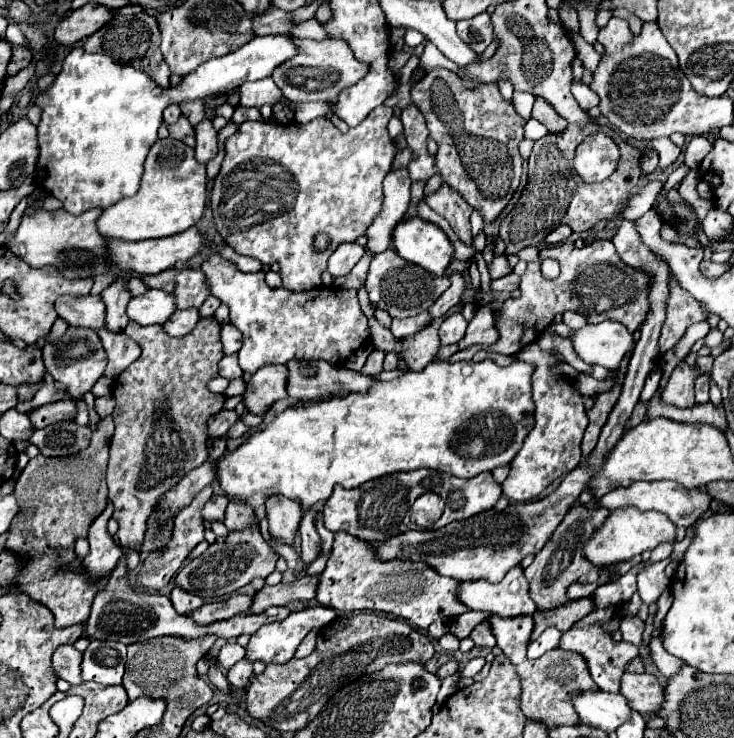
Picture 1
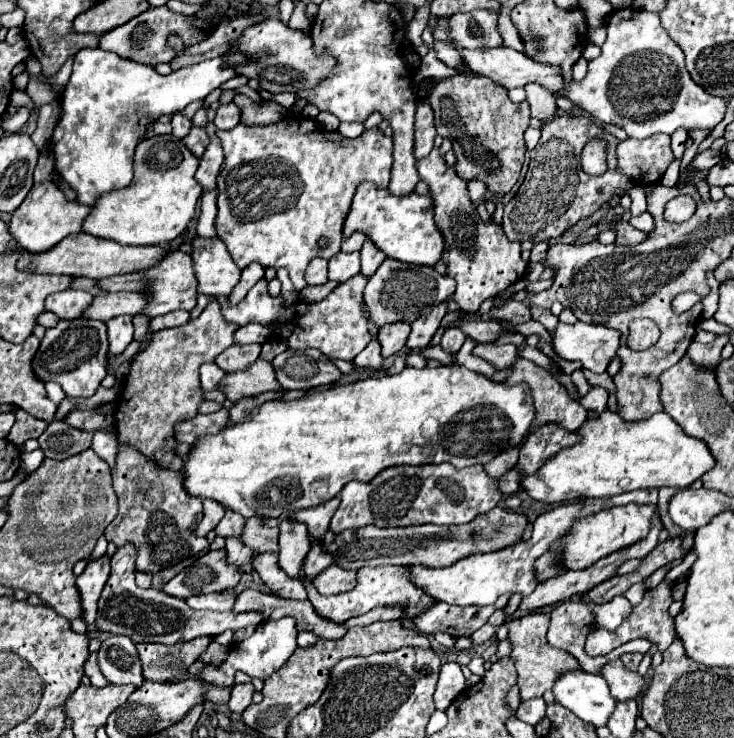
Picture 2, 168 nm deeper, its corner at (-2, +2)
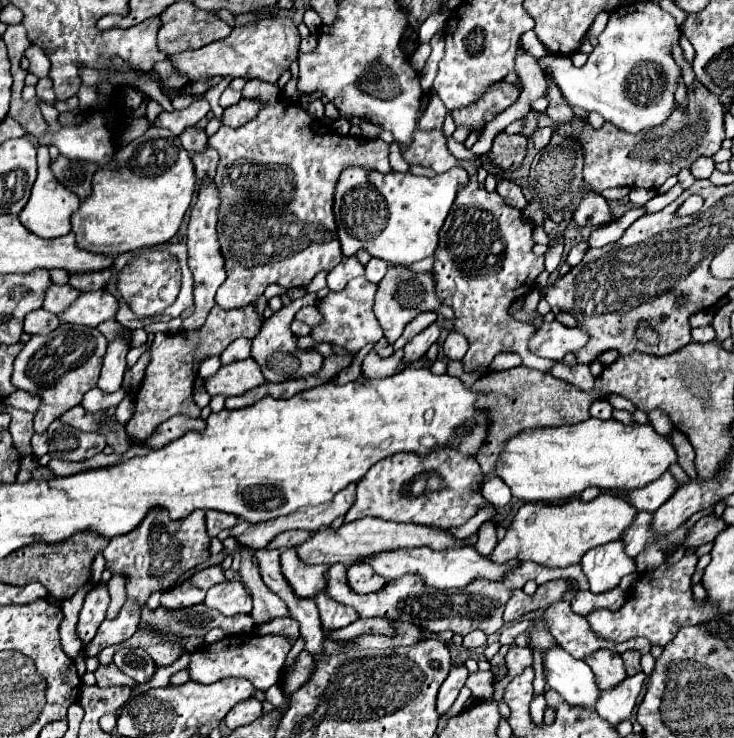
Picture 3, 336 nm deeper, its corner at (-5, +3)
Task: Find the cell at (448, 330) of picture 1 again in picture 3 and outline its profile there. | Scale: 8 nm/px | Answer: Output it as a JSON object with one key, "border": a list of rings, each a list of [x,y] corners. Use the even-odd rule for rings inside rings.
{"border":[[[450,331],[444,345],[442,345],[442,353],[444,357],[448,359],[462,359],[468,351],[468,341],[464,335],[456,333],[456,331]]]}

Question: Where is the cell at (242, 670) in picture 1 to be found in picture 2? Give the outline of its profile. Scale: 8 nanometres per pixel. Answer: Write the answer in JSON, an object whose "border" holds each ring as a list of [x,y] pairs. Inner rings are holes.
{"border":[[[235,684],[227,708],[233,714],[241,714],[251,704],[251,696],[253,696],[253,684]]]}

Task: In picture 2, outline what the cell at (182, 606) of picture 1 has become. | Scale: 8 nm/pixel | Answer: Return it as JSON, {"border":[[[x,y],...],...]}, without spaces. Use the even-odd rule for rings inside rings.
{"border":[[[225,590],[225,592],[213,592],[213,594],[205,594],[205,596],[191,596],[187,598],[187,604],[193,610],[217,610],[217,612],[227,612],[233,608],[237,600],[237,594],[233,590]]]}

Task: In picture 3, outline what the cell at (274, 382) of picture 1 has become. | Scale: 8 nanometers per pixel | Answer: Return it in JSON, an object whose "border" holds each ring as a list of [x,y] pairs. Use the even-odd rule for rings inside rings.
{"border":[[[250,357],[242,361],[234,361],[230,365],[222,365],[216,375],[208,377],[204,387],[210,395],[244,395],[246,391],[260,387],[264,383],[264,375],[260,371],[260,365]]]}

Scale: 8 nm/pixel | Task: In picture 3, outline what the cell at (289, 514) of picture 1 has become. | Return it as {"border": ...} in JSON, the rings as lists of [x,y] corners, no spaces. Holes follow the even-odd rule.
{"border":[[[298,545],[284,549],[280,561],[282,561],[282,573],[298,597],[312,597],[316,591],[324,591],[324,571],[328,567],[304,563],[298,557]]]}

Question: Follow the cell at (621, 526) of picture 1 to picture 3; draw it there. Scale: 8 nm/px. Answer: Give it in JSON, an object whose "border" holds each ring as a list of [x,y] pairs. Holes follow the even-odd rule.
{"border":[[[602,493],[590,503],[580,499],[572,499],[564,505],[524,503],[508,527],[506,537],[496,545],[490,557],[496,561],[534,561],[548,569],[578,565],[588,549],[622,539],[626,529],[634,523],[636,513],[636,509],[612,493]]]}

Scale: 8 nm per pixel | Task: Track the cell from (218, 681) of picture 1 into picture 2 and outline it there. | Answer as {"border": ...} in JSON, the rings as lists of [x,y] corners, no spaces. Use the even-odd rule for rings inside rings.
{"border":[[[211,642],[209,648],[199,656],[203,664],[221,664],[227,658],[227,648],[221,646],[219,642]]]}

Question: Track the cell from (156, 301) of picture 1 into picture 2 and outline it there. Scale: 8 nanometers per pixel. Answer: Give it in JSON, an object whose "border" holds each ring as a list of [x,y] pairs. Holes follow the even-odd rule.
{"border":[[[113,292],[113,294],[99,294],[93,298],[93,304],[83,312],[85,318],[89,320],[101,320],[107,322],[109,318],[115,316],[135,316],[145,308],[147,300],[145,296],[137,292]]]}

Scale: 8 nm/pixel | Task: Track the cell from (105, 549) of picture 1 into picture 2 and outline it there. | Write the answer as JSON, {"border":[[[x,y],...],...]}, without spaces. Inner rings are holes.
{"border":[[[103,556],[95,562],[89,562],[85,572],[77,578],[77,590],[81,596],[81,620],[85,624],[93,624],[97,616],[97,600],[101,596],[101,590],[109,578],[111,566],[109,566],[109,556]]]}

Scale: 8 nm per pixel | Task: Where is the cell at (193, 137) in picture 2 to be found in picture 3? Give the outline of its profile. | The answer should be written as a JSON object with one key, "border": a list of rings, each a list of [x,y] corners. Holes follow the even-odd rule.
{"border":[[[208,145],[204,151],[192,155],[192,163],[194,163],[198,179],[202,179],[206,173],[212,177],[216,171],[216,165],[218,165],[218,151]]]}

